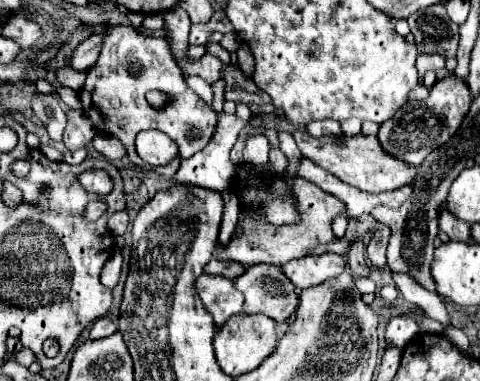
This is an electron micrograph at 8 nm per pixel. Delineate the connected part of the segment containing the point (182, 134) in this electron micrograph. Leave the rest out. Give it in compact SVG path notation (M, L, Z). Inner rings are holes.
M94 24L94 26L90 26L90 32L104 32L104 46L102 46L96 66L88 72L86 84L80 90L80 102L82 102L86 116L92 120L92 124L98 132L116 136L126 146L128 160L134 166L138 166L142 170L150 170L150 172L170 180L176 174L180 162L186 160L188 156L194 156L214 136L216 120L218 120L216 112L186 86L184 76L178 70L178 66L170 54L170 46L168 46L166 38L146 36L146 34L140 34L134 28L126 28L126 26L104 28L104 26ZM150 90L160 90L160 92L168 94L170 102L166 102L160 110L150 106L146 100L146 92L150 92ZM188 126L200 128L202 138L186 142ZM148 128L156 128L156 130L168 134L178 144L178 156L170 164L152 168L136 154L134 138L138 132L148 130Z

